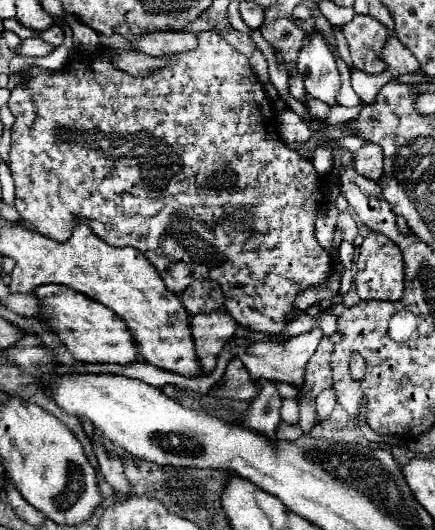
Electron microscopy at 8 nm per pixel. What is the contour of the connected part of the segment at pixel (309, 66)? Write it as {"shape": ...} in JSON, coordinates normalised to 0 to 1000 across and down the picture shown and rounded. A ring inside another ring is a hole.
{"shape":[[[717,62],[699,92],[685,108],[685,138],[699,145],[703,172],[749,194],[754,202],[772,202],[772,179],[782,172],[782,138],[772,130],[772,115],[749,89],[745,74],[731,62]]]}

